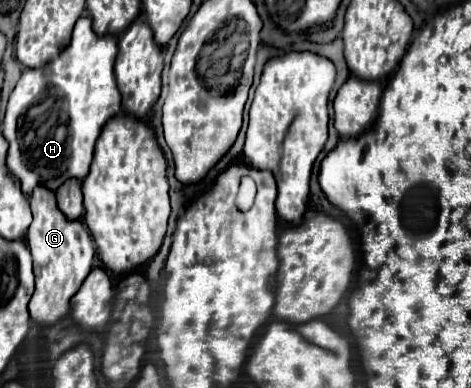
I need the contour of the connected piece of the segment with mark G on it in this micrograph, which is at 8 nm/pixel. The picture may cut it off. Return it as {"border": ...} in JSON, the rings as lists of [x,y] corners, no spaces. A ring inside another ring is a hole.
{"border":[[[39,185],[31,197],[31,211],[33,223],[29,227],[27,245],[33,255],[33,271],[35,271],[35,293],[29,303],[29,315],[39,325],[55,325],[69,313],[71,297],[83,285],[83,277],[93,269],[95,245],[87,227],[81,221],[67,221],[65,215],[59,211],[55,193]]]}

